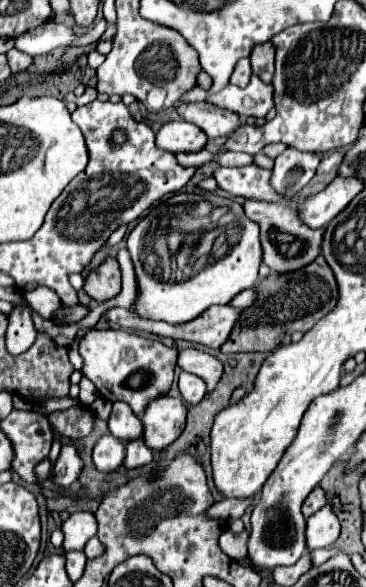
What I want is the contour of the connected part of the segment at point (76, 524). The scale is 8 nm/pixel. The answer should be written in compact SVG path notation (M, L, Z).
M78 511L69 516L61 526L65 540L63 540L63 554L67 552L83 552L89 538L97 532L97 521L95 515L90 511Z

